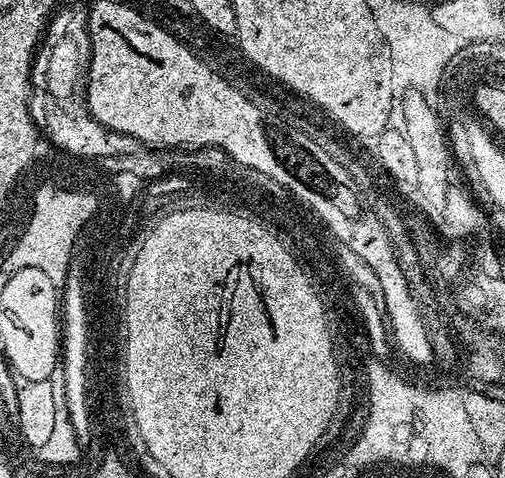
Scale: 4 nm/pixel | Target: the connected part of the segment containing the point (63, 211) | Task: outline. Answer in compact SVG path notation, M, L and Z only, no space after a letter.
M51 189L42 190L41 194L38 194L37 212L29 230L26 230L24 245L29 252L29 266L45 273L48 281L52 281L56 288L62 289L66 286L71 256L70 245L83 220L90 215L91 208L94 208L94 200L86 195L71 195Z

